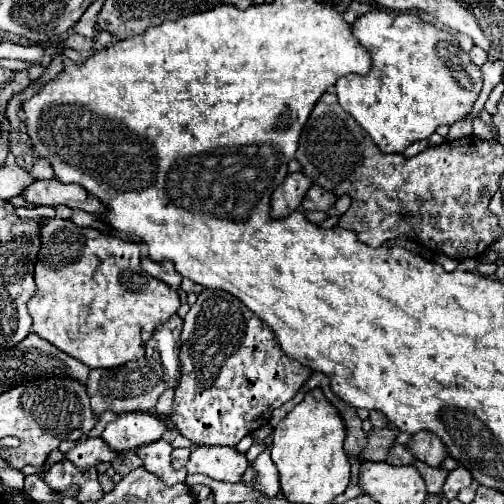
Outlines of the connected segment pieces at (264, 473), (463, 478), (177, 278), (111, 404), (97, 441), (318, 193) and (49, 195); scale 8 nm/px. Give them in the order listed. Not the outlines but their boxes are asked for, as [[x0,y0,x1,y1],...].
[[252,449,280,497],[444,467,472,501],[142,255,182,289],[88,315,182,419],[66,437,118,469],[302,185,336,211],[22,179,104,213]]

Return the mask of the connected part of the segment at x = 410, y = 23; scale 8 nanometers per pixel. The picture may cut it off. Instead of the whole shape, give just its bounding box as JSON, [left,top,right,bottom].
[334,11,482,153]

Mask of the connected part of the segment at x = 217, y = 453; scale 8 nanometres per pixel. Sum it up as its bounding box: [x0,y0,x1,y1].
[186,447,248,483]

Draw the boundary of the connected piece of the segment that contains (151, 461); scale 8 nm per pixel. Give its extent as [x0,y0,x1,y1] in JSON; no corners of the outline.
[136,439,186,485]

